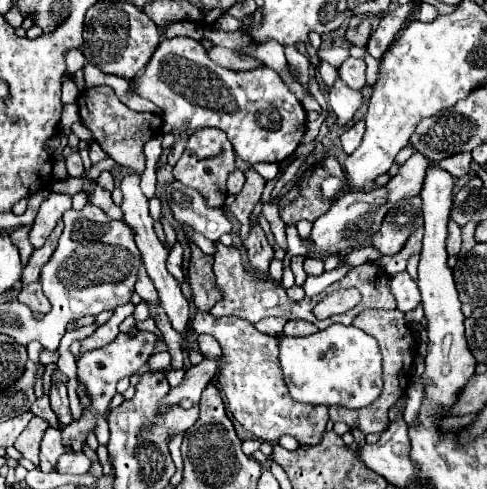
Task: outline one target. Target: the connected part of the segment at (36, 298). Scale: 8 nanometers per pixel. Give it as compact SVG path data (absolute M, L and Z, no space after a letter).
M33 282L33 284L23 286L23 288L19 290L19 294L17 294L17 300L23 302L23 304L27 304L33 312L41 312L41 314L49 312L49 300L47 300L47 296L43 294L39 282Z

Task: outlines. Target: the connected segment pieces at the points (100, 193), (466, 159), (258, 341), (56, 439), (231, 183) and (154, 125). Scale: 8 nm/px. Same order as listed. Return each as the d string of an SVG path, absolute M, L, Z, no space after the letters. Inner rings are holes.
M99 184L95 186L93 192L87 192L87 200L89 200L91 204L103 208L111 218L115 218L115 220L121 218L121 220L123 220L123 212L121 212L121 208L115 206L113 200L111 200L111 192L107 192L105 188L101 188Z
M461 152L461 154L449 156L449 158L439 162L439 166L445 168L455 178L461 178L461 176L469 174L469 164L471 164L471 154L469 152Z
M197 312L191 322L195 332L207 332L217 338L223 348L225 364L219 370L219 386L227 398L229 410L233 418L259 440L277 442L283 434L297 438L301 446L315 446L321 440L325 426L327 426L327 408L311 404L297 404L291 400L289 390L283 382L283 372L279 364L279 350L277 350L277 336L261 334L253 328L251 322L225 316L215 318L207 312Z
M47 428L45 434L43 434L43 440L41 440L41 450L39 450L39 468L43 472L51 472L57 458L65 452L63 444L61 444L61 432L57 428Z
M235 170L229 174L229 180L227 180L227 190L237 194L241 188L245 186L245 174L241 170Z
M97 86L97 88L87 88L81 92L79 100L79 114L81 122L91 130L95 142L121 166L141 174L145 170L145 156L143 156L143 146L149 138L161 132L161 116L157 114L141 114L133 112L127 108L113 92L109 86Z

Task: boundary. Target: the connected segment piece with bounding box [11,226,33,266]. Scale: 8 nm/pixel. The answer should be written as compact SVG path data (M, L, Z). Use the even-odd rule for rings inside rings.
M21 226L21 228L17 228L15 232L11 232L11 240L13 240L13 244L17 246L17 250L19 250L19 254L21 254L21 264L23 264L23 266L29 262L29 256L31 256L31 252L33 252L33 246L31 246L31 242L29 242L29 238L27 238L29 230L31 230L29 226Z

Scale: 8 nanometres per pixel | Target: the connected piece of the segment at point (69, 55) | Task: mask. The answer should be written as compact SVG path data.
M73 48L73 50L65 52L65 62L67 62L67 72L73 74L85 64L85 58L83 58L83 54L77 48Z

